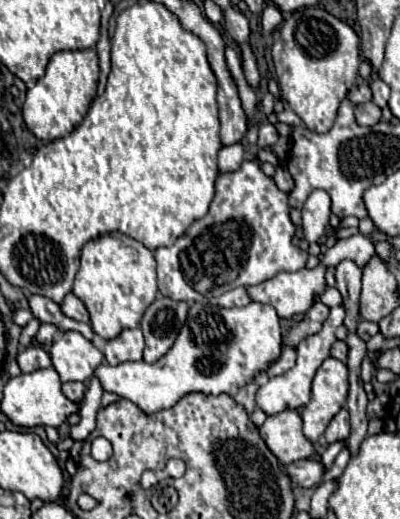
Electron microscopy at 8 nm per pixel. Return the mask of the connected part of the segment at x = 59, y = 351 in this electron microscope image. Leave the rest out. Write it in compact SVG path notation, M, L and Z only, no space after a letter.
M62 332L50 348L50 358L62 382L86 382L104 362L104 354L80 332Z

